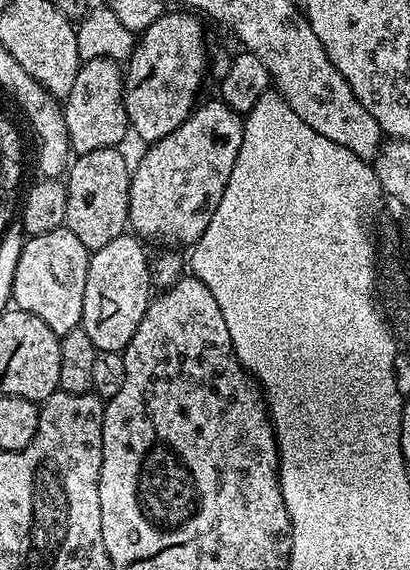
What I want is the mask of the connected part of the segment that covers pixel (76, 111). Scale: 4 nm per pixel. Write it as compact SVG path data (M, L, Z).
M109 57L82 61L75 84L71 84L71 92L63 99L63 109L74 155L117 147L130 126L125 107L122 67Z

